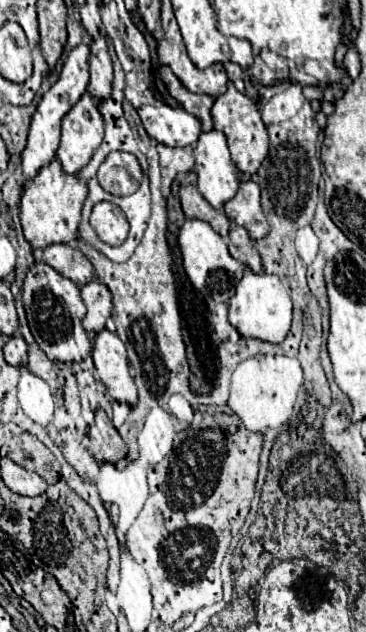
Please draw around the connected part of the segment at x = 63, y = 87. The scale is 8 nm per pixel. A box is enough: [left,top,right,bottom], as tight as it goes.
[20,44,88,182]

